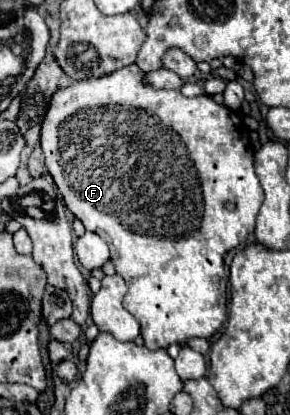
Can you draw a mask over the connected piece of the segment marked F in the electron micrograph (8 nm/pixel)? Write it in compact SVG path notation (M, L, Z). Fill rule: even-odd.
M124 66L110 74L104 74L100 78L86 78L78 80L72 86L58 90L52 96L50 108L42 122L42 136L40 146L46 156L46 168L52 174L66 208L86 226L86 230L96 232L108 246L110 246L110 262L114 264L116 272L126 280L128 292L124 296L124 308L138 320L140 334L144 338L144 346L148 350L168 348L170 344L184 344L188 338L210 338L214 336L224 320L226 320L226 284L228 274L224 268L224 254L236 246L240 246L252 232L256 224L256 214L260 210L260 204L264 200L264 192L260 188L260 182L254 174L254 152L248 138L248 128L244 126L242 118L232 112L230 108L216 104L210 96L196 96L186 98L180 90L162 90L154 88L144 80L144 72L136 66ZM68 124L66 132L70 138L62 138L62 126ZM226 202L234 202L234 210L226 210Z

